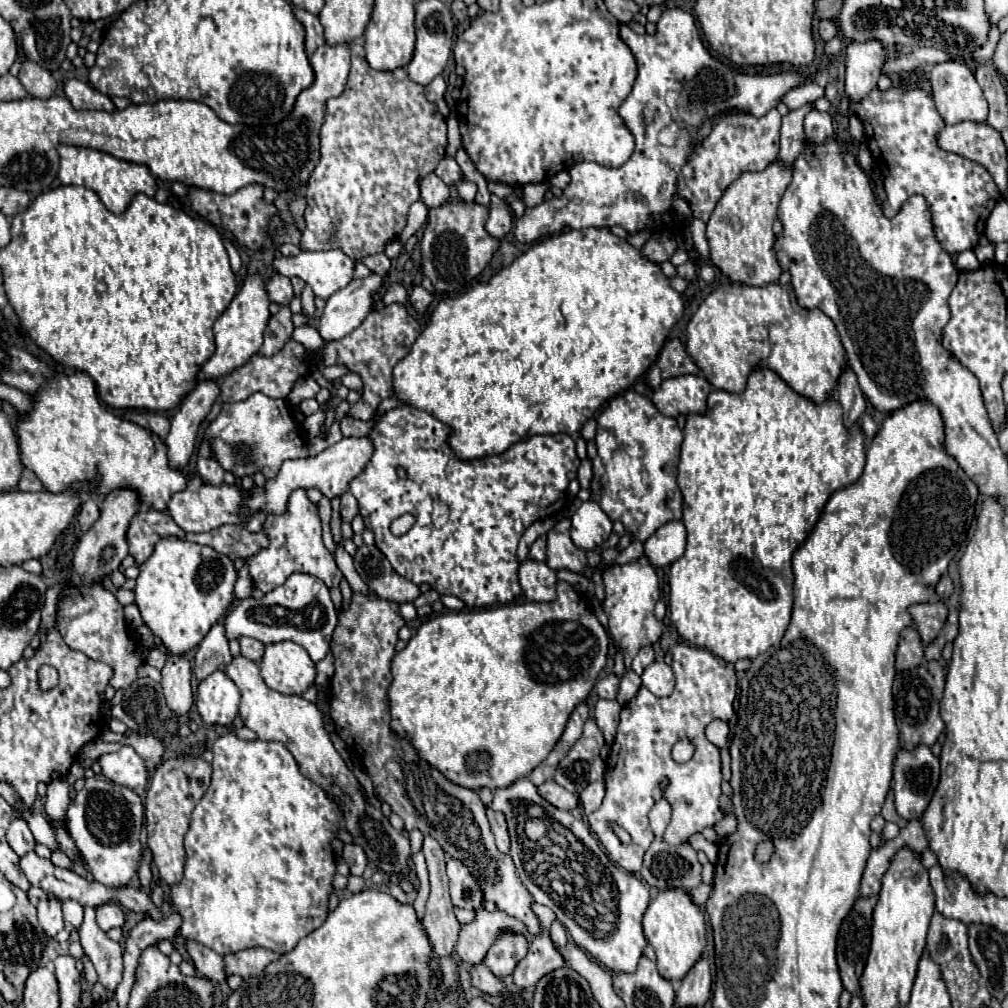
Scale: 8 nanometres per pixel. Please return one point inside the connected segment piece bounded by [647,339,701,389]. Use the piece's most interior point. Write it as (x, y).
(674, 360)

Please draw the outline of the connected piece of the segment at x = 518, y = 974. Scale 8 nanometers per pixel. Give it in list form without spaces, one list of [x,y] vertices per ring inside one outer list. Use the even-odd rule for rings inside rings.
[[[535,903],[535,913],[539,915],[539,919],[543,919],[543,935],[531,939],[529,953],[517,963],[513,971],[513,983],[521,989],[533,987],[543,975],[559,967],[565,967],[563,957],[559,955],[559,951],[555,951],[553,941],[549,939],[549,927],[555,921],[555,913],[549,907],[537,903]]]

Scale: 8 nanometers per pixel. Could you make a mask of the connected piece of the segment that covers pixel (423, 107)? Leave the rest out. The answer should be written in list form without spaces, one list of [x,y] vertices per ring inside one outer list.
[[[351,43],[349,49],[351,49],[351,73],[349,73],[347,87],[345,87],[345,91],[343,91],[339,97],[329,99],[329,101],[327,101],[327,107],[325,107],[325,123],[323,123],[323,127],[321,127],[321,161],[319,161],[319,165],[315,167],[313,177],[311,177],[311,181],[307,183],[307,189],[305,189],[305,199],[307,199],[305,223],[307,223],[307,227],[305,227],[303,235],[301,235],[299,247],[301,247],[301,249],[343,249],[343,253],[349,255],[351,259],[363,259],[363,257],[367,257],[367,255],[381,253],[389,241],[393,241],[395,237],[401,235],[401,231],[403,231],[403,227],[405,227],[405,221],[407,221],[409,205],[411,205],[415,199],[419,199],[419,185],[417,185],[417,179],[429,175],[431,171],[435,171],[437,163],[445,157],[445,147],[447,147],[447,125],[445,125],[443,115],[437,111],[437,105],[425,99],[423,85],[413,83],[413,81],[409,79],[405,67],[397,67],[397,69],[393,69],[393,71],[375,71],[375,69],[369,67],[369,63],[367,63],[367,59],[365,59],[363,45]]]

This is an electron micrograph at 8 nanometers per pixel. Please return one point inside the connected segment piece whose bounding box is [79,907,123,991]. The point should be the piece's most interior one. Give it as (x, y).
(107, 956)

